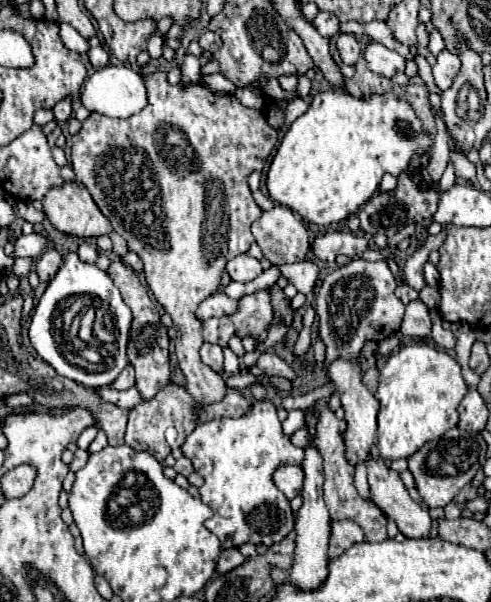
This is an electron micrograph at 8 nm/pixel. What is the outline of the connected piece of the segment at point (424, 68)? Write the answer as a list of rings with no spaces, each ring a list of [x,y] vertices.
[[[415,55],[415,63],[417,63],[417,67],[419,67],[419,75],[421,75],[421,79],[425,81],[425,85],[427,85],[427,89],[431,91],[431,93],[441,93],[439,89],[437,89],[437,85],[435,85],[435,81],[433,81],[433,75],[431,75],[431,65],[429,65],[429,61],[423,57],[423,55]]]

